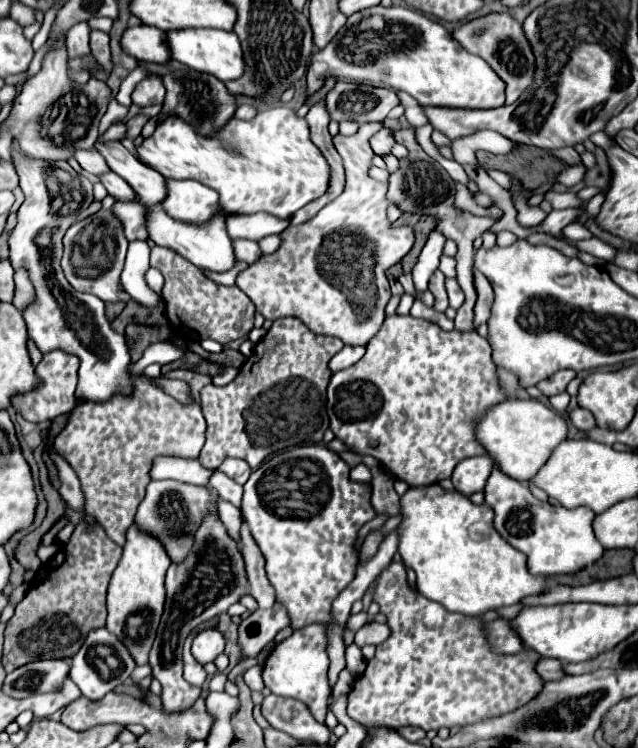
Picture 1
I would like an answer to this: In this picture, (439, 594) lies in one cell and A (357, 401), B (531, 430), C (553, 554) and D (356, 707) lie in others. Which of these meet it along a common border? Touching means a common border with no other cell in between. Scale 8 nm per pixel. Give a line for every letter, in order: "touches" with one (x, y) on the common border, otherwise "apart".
A: touches (424, 485)
B: apart
C: touches (514, 547)
D: touches (443, 605)

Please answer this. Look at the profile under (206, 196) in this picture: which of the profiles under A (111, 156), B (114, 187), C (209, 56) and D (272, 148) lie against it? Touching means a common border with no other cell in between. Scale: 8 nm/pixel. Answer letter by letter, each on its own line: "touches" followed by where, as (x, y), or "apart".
A: touches (166, 192)
B: apart
C: apart
D: touches (204, 185)

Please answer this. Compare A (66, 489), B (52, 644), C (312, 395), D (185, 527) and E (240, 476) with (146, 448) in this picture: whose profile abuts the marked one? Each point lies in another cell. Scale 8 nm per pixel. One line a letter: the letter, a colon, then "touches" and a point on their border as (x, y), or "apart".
A: touches (63, 458)
B: touches (108, 535)
C: touches (206, 426)
D: touches (140, 502)
E: apart

